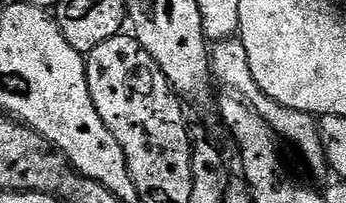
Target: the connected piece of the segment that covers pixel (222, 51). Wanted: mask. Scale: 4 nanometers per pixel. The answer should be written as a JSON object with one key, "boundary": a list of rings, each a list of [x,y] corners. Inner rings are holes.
{"boundary":[[[241,38],[219,39],[213,44],[212,75],[217,82],[219,79],[220,82],[227,83],[234,90],[231,92],[235,96],[241,97],[249,103],[257,111],[258,116],[273,129],[279,140],[285,141],[287,144],[290,142],[302,154],[303,161],[312,170],[323,172],[327,170],[324,145],[320,141],[320,133],[318,132],[318,119],[309,115],[306,111],[297,111],[280,106],[276,101],[272,101],[272,97],[268,97],[258,88],[252,77],[252,69],[248,65],[248,53],[244,53]]]}

